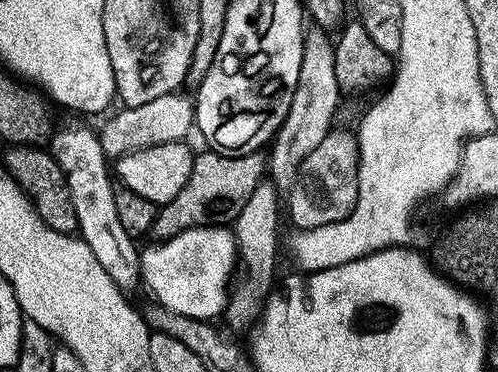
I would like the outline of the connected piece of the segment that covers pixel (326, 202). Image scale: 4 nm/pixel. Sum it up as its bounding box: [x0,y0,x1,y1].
[289,131,358,229]

